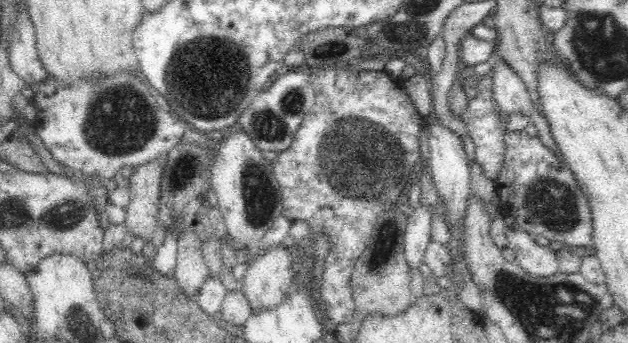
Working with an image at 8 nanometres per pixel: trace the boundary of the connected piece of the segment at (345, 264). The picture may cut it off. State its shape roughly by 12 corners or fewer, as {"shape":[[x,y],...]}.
{"shape":[[323,68],[271,162],[282,213],[328,234],[333,323],[420,163],[400,77]]}

